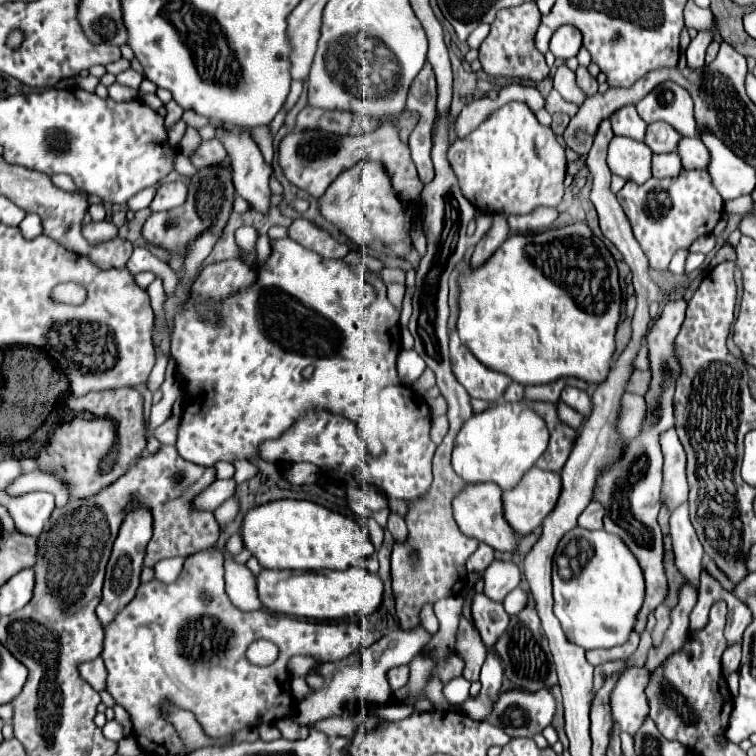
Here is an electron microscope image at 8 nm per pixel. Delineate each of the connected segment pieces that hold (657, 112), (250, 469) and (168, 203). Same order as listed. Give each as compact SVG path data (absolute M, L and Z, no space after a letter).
M663 82L655 86L637 104L637 112L647 124L663 120L671 124L681 136L697 136L693 100L689 92L675 82Z
M241 460L241 462L235 462L235 476L233 478L237 484L243 484L243 482L251 480L257 472L259 472L259 468L255 464Z
M173 182L173 184L165 184L157 190L153 202L151 202L151 210L153 212L163 212L163 210L171 210L177 208L185 202L187 198L187 184L185 182Z

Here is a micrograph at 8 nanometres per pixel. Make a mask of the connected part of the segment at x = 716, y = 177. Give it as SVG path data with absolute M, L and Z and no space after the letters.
M701 130L699 138L711 154L707 172L723 200L751 194L751 188L755 188L755 168L735 156L711 130Z

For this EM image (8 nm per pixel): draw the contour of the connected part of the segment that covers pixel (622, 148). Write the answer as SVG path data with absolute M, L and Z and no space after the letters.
M613 136L607 152L607 166L611 174L625 180L643 184L651 178L651 150L645 142L635 142L631 138Z

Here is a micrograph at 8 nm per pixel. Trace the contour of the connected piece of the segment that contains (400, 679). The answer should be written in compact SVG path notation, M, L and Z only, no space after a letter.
M399 666L399 668L391 668L387 672L387 680L393 691L407 684L407 676L409 676L409 668L407 666Z

